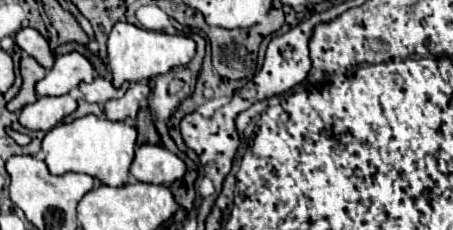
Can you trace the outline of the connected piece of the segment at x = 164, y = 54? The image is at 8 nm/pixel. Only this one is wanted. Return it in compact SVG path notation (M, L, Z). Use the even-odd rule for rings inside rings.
M116 23L108 37L108 67L114 77L114 85L120 87L124 81L144 81L162 75L174 67L190 63L196 53L194 39L186 35L168 35L158 31L146 31L130 23Z

